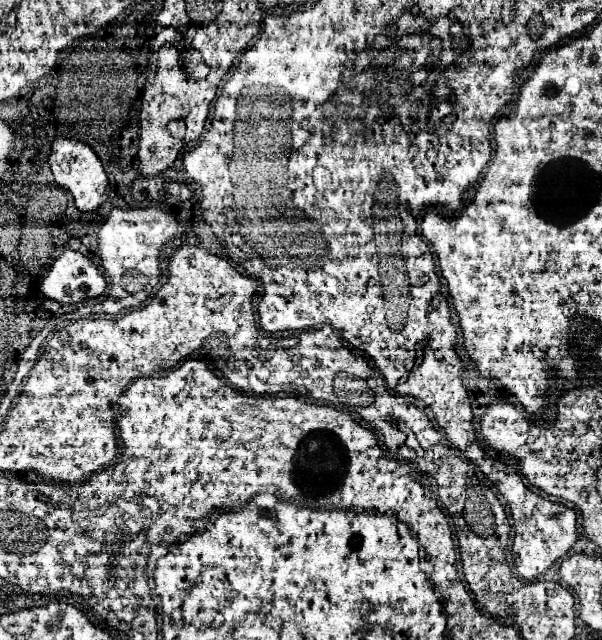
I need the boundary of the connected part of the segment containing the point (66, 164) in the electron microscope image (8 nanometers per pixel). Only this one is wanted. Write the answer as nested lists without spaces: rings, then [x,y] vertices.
[[[56,134],[54,140],[50,142],[50,156],[48,156],[50,170],[54,174],[54,180],[58,186],[66,188],[72,192],[74,202],[80,210],[96,210],[108,200],[108,178],[106,172],[96,156],[96,152],[84,144],[82,140],[76,140],[66,134]]]

